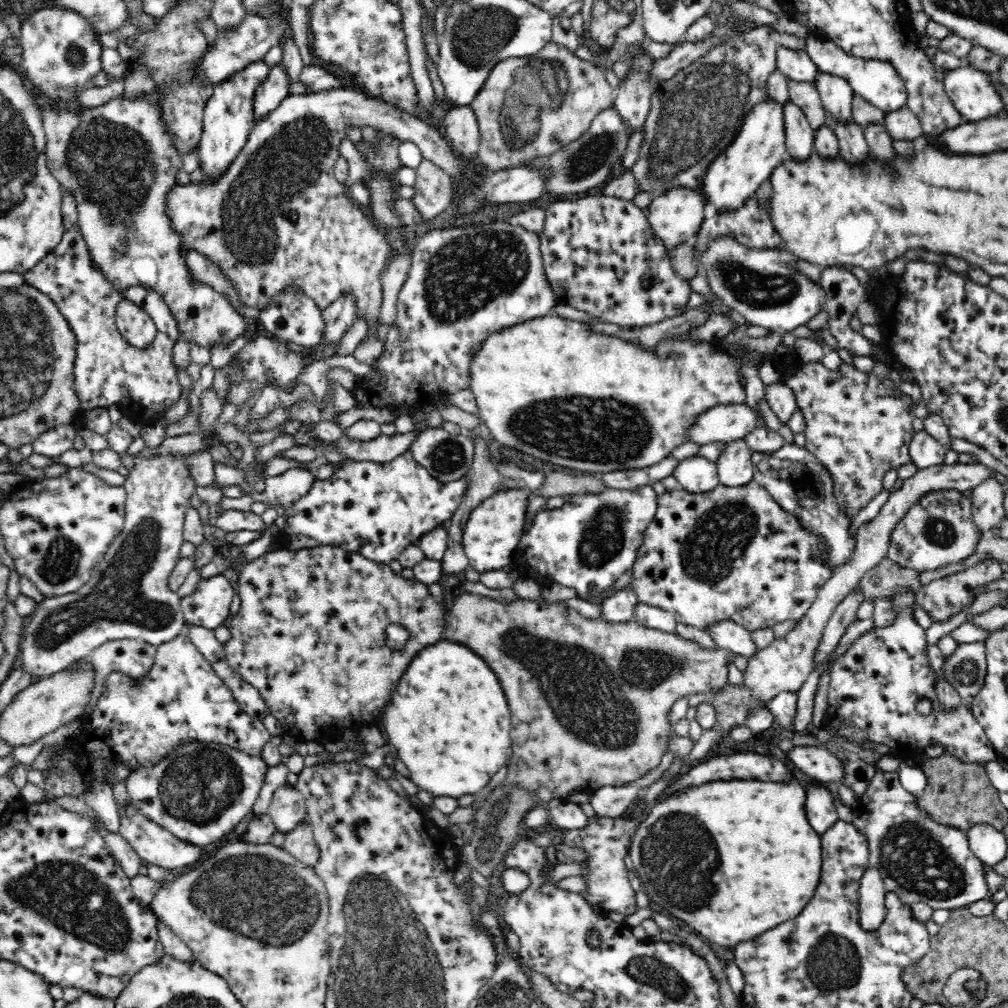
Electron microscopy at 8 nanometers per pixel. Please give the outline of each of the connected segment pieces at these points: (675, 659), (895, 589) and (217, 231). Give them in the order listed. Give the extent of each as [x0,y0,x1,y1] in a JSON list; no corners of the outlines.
[[442,593,735,804],[854,557,923,601],[164,89,472,327]]

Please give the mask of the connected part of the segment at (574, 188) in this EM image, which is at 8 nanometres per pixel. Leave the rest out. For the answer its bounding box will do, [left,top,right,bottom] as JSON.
[526,108,630,194]

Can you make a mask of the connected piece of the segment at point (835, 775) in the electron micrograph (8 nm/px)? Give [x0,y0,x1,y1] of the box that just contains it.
[785,745,846,786]

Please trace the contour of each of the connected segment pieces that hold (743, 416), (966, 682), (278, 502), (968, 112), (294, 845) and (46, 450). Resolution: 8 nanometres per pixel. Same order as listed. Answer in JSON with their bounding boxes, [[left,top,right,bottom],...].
[[688,403,760,446],[945,642,987,701],[256,468,316,508],[943,66,1006,123],[281,819,319,867],[33,424,77,456]]

